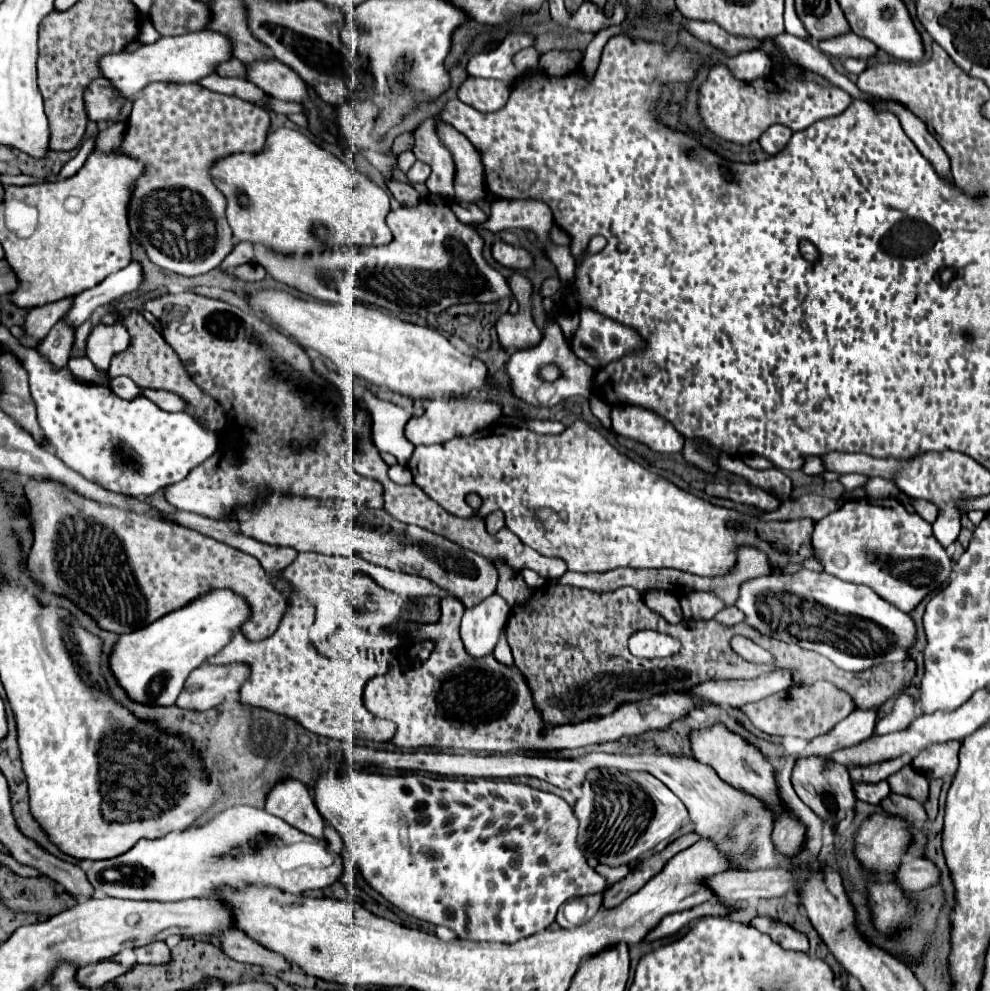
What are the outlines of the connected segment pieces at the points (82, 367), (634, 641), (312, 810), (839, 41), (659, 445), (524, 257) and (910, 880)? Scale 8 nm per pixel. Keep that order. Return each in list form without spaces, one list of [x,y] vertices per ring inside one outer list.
[[[80,357],[80,359],[68,361],[68,369],[70,369],[70,373],[72,373],[78,381],[82,381],[82,383],[92,383],[94,379],[104,377],[104,375],[100,375],[100,373],[96,371],[96,367],[92,365],[92,361],[90,361],[88,357]]]
[[[635,631],[628,640],[628,648],[634,657],[644,659],[665,658],[680,652],[680,642],[669,642],[671,638],[659,631]]]
[[[288,781],[288,785],[276,785],[276,789],[272,789],[272,793],[268,795],[266,811],[284,819],[302,833],[326,841],[324,819],[320,817],[310,791],[304,789],[304,785],[300,785],[298,781]]]
[[[852,31],[846,33],[846,35],[824,39],[824,41],[818,43],[818,47],[826,55],[834,55],[834,57],[856,57],[856,59],[870,59],[878,51],[878,47],[872,41],[868,41],[864,37],[858,37]]]
[[[612,409],[612,429],[660,453],[680,453],[682,449],[682,437],[676,429],[648,409]]]
[[[496,241],[492,245],[492,257],[496,263],[508,267],[508,269],[528,269],[532,265],[532,257],[526,249],[512,247],[508,243]]]
[[[918,857],[918,859],[906,861],[900,867],[898,877],[900,877],[900,883],[904,885],[904,889],[908,889],[908,891],[922,891],[926,887],[938,885],[940,869],[930,859]]]

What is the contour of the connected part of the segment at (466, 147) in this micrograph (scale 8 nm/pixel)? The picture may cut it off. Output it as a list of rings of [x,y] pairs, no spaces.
[[[440,123],[438,135],[456,161],[456,199],[478,203],[484,197],[484,171],[478,151],[454,127]]]

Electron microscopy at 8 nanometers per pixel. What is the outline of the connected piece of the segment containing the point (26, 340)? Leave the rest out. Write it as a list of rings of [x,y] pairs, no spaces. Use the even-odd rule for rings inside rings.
[[[64,299],[64,301],[56,301],[52,305],[42,305],[36,309],[30,309],[26,319],[24,319],[24,337],[18,339],[20,345],[28,347],[28,349],[36,349],[42,339],[48,335],[48,331],[52,329],[54,323],[60,321],[60,317],[70,309],[72,299]]]

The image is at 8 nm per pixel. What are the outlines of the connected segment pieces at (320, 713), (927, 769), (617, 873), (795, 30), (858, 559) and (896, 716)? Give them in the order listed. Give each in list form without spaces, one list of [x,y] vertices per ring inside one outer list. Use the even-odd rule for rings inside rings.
[[[174,511],[168,515],[168,519],[256,557],[260,565],[264,567],[266,575],[270,577],[272,585],[288,601],[280,627],[272,637],[264,641],[248,641],[242,635],[242,631],[236,629],[232,633],[232,641],[220,653],[208,659],[208,663],[212,665],[244,663],[250,667],[250,675],[246,677],[246,681],[242,683],[238,691],[238,701],[250,707],[260,707],[278,715],[286,715],[294,719],[298,725],[302,725],[304,729],[322,737],[340,739],[340,741],[354,741],[354,739],[376,741],[376,717],[372,717],[372,713],[368,713],[368,709],[362,703],[362,691],[364,691],[366,679],[362,675],[356,675],[356,677],[352,675],[350,679],[348,675],[344,677],[344,673],[348,671],[344,661],[342,663],[330,661],[322,657],[316,649],[312,649],[308,639],[308,629],[314,623],[314,607],[288,581],[282,579],[282,569],[286,569],[296,559],[296,551],[292,547],[264,545],[260,541],[244,537],[242,533],[232,531],[224,521],[200,517],[196,513]]]
[[[960,741],[938,743],[924,749],[920,755],[912,759],[912,765],[920,765],[928,777],[946,777],[958,771],[958,751]]]
[[[599,864],[595,870],[608,881],[608,887],[611,887],[614,883],[625,878],[630,872],[630,867],[627,865],[621,865],[620,867],[608,867],[608,865]]]
[[[790,11],[786,13],[786,17],[784,17],[784,25],[786,25],[786,33],[796,35],[796,37],[800,37],[800,39],[808,39],[808,33],[806,33],[802,21],[800,21],[794,13],[792,13],[792,15],[790,15]]]
[[[854,499],[854,501],[846,501],[838,511],[834,511],[834,513],[830,513],[826,519],[824,519],[824,527],[816,527],[814,529],[814,533],[812,533],[812,551],[814,551],[814,557],[818,559],[818,563],[822,565],[822,569],[826,571],[826,573],[830,573],[830,575],[834,575],[834,577],[838,577],[838,579],[842,579],[842,581],[848,581],[848,583],[858,583],[858,585],[866,585],[866,587],[870,587],[874,593],[878,593],[884,601],[890,601],[894,607],[898,607],[898,609],[902,609],[904,613],[908,613],[908,611],[912,611],[930,591],[934,591],[936,587],[940,587],[946,579],[948,579],[948,575],[952,573],[952,561],[948,559],[948,555],[946,555],[946,551],[944,551],[944,547],[932,537],[932,525],[928,523],[928,521],[924,521],[918,513],[908,513],[906,509],[904,509],[904,505],[900,505],[896,499]]]
[[[900,693],[894,701],[894,707],[888,715],[884,715],[872,735],[886,735],[894,731],[906,729],[914,721],[914,699],[908,693]]]

